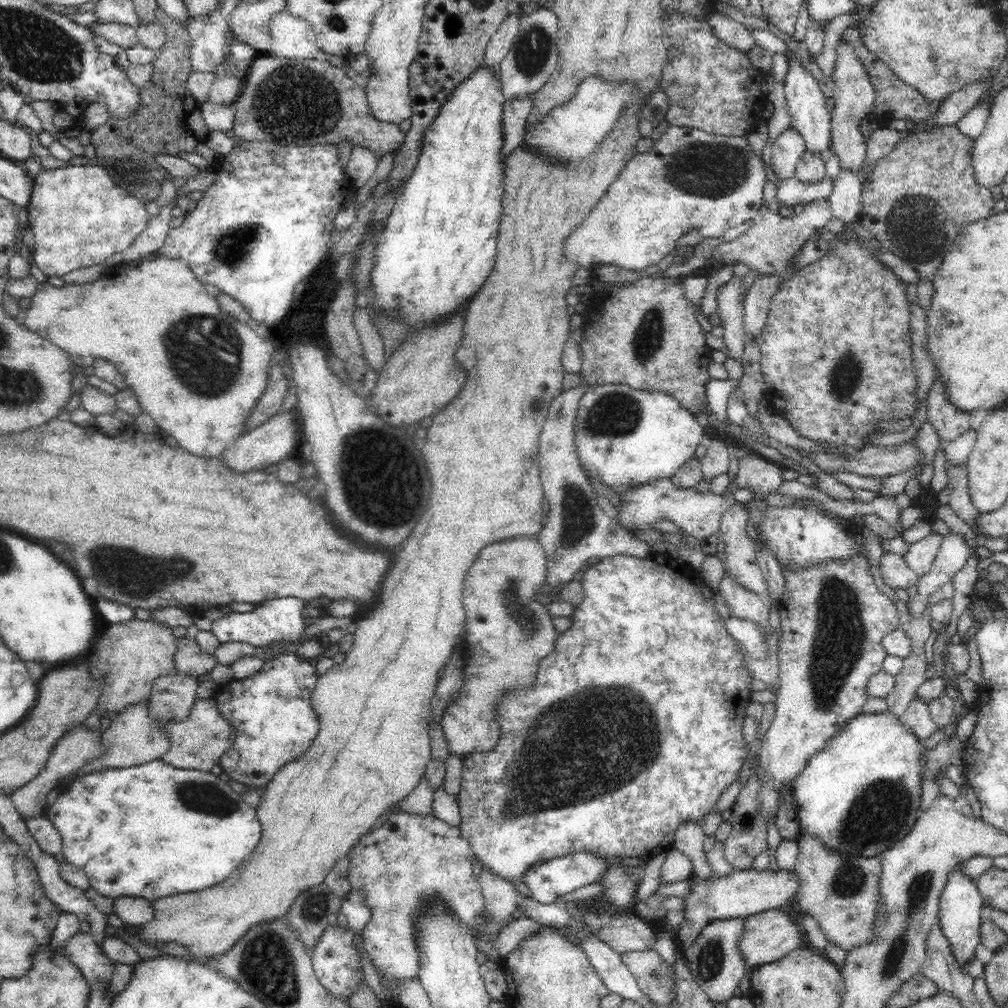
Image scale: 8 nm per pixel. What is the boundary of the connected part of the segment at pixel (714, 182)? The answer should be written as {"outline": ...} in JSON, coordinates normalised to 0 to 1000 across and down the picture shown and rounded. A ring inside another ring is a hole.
{"outline":[[[664,124],[661,131],[649,141],[649,147],[641,150],[639,153],[631,152],[627,154],[619,162],[612,176],[604,183],[603,188],[594,196],[594,199],[586,206],[586,209],[576,218],[575,224],[567,229],[560,237],[560,244],[557,244],[560,250],[560,256],[565,260],[571,260],[573,264],[587,268],[591,264],[615,264],[619,268],[639,268],[643,264],[653,262],[657,256],[661,256],[673,242],[673,238],[687,230],[692,228],[692,232],[698,236],[716,235],[719,229],[724,228],[745,218],[753,211],[756,196],[758,196],[758,183],[760,183],[760,163],[756,161],[754,155],[750,155],[750,151],[744,147],[740,137],[734,137],[734,134],[709,134],[690,126],[674,126]]]}

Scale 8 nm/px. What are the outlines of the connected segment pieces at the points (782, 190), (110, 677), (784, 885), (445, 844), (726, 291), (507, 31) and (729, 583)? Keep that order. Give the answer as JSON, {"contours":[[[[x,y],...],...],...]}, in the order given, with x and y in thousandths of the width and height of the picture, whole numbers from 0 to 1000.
{"contours":[[[[817,175],[808,183],[796,181],[792,176],[777,178],[770,188],[770,196],[776,202],[789,204],[808,200],[812,197],[821,197],[825,190],[827,177]]],[[[131,613],[125,617],[108,620],[99,637],[92,641],[88,649],[89,673],[102,673],[100,689],[95,704],[100,712],[113,713],[127,700],[135,700],[147,694],[151,680],[156,673],[174,667],[173,650],[177,633],[170,628],[170,623],[163,619],[147,615]]],[[[727,863],[717,870],[708,869],[706,872],[687,872],[685,886],[679,891],[678,915],[672,923],[671,935],[679,939],[682,934],[688,936],[692,932],[694,925],[706,914],[734,911],[739,912],[754,904],[773,902],[791,889],[793,875],[787,864],[772,863],[772,865],[760,863],[751,864]]],[[[429,806],[419,808],[391,807],[377,819],[361,826],[349,839],[345,859],[347,883],[357,882],[361,895],[369,900],[370,911],[361,920],[361,942],[369,953],[375,968],[381,977],[385,973],[407,973],[416,966],[417,945],[413,939],[413,928],[409,921],[409,909],[415,899],[421,899],[420,893],[431,890],[438,892],[445,903],[467,923],[469,931],[473,931],[473,923],[482,916],[479,888],[474,872],[468,866],[469,845],[464,834],[460,833],[455,820],[446,819],[430,809]]],[[[725,276],[718,283],[713,284],[711,288],[711,306],[717,325],[717,336],[722,349],[720,355],[728,355],[734,358],[738,349],[739,325],[737,322],[738,295],[736,291],[740,289],[735,283],[735,277]]],[[[516,10],[504,16],[495,27],[495,30],[492,31],[492,34],[489,34],[485,40],[478,62],[479,65],[481,65],[485,71],[495,73],[496,63],[505,53],[510,37],[514,34],[518,18],[519,16],[516,14]]],[[[719,567],[719,571],[713,580],[713,587],[718,593],[725,611],[734,615],[746,616],[757,624],[757,630],[762,632],[764,629],[764,600],[758,592],[748,589],[735,583],[724,574],[724,570]]]]}

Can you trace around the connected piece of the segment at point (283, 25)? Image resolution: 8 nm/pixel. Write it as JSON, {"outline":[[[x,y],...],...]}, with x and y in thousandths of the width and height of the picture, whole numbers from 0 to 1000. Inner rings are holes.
{"outline":[[[282,8],[278,13],[270,16],[267,34],[269,43],[263,54],[265,56],[276,58],[286,57],[289,59],[312,59],[312,56],[313,56],[315,52],[311,26],[300,18],[292,17],[285,8]]]}

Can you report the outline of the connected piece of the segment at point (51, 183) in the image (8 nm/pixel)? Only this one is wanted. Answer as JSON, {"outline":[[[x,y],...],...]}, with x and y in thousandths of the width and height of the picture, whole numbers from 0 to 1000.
{"outline":[[[73,160],[71,164],[42,168],[33,179],[29,196],[27,215],[29,226],[34,231],[34,243],[30,246],[36,264],[46,274],[63,274],[75,268],[102,260],[112,252],[123,250],[147,222],[148,213],[139,198],[117,187],[99,163],[94,161]]]}

